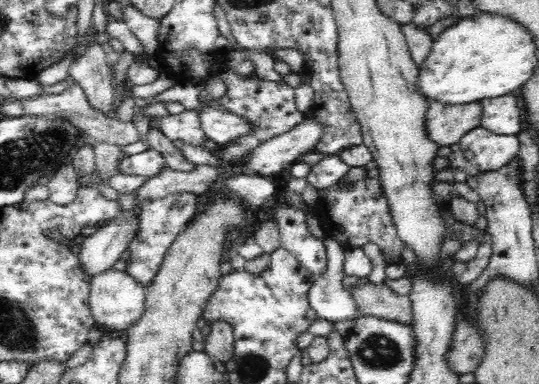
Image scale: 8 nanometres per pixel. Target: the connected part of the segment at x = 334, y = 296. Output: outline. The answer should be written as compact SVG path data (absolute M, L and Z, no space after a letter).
M328 235L323 242L327 249L327 268L313 281L312 288L308 292L308 301L320 319L331 322L345 319L355 321L362 312L355 304L352 292L346 291L342 283L347 251Z

